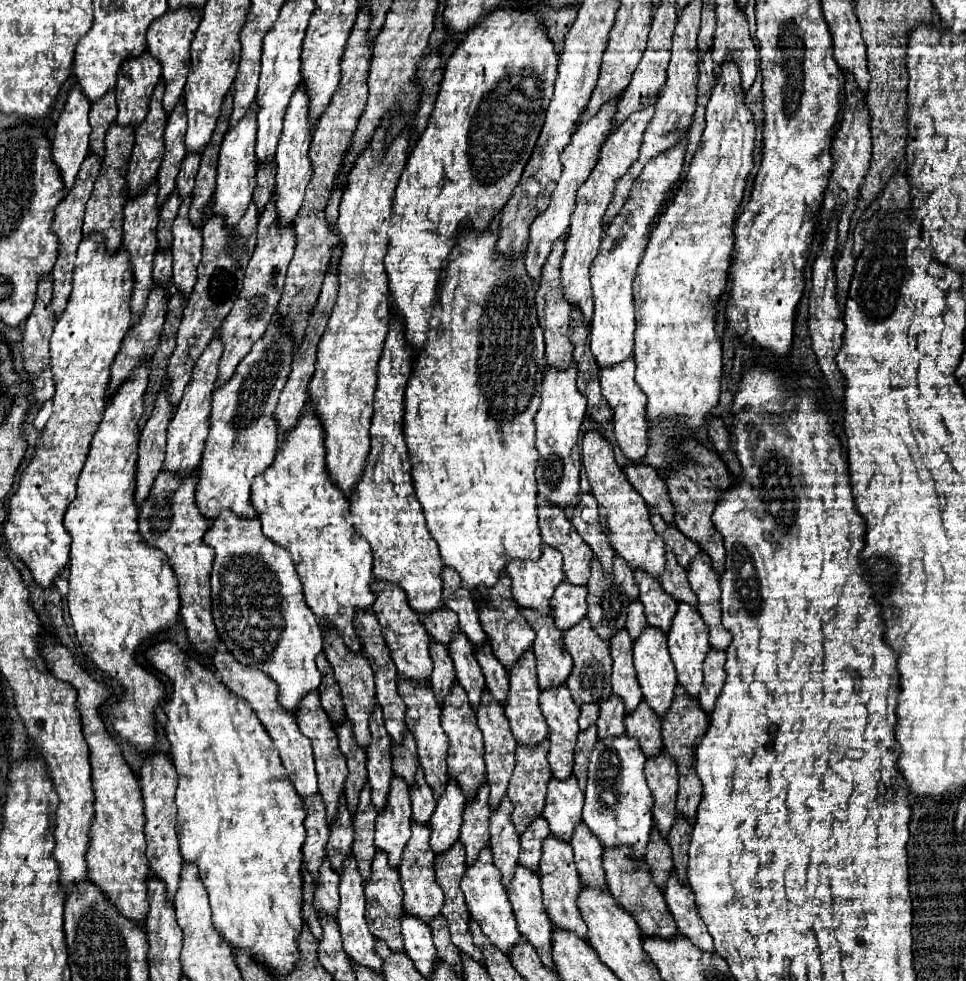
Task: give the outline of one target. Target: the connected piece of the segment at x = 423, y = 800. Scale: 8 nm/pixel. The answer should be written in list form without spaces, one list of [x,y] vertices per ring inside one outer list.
[[[419,766],[419,770],[417,770],[415,784],[411,786],[409,792],[411,792],[411,804],[413,804],[413,822],[415,822],[415,824],[421,824],[421,826],[427,826],[431,814],[435,812],[437,800],[435,800],[433,790],[429,788],[429,784],[427,784],[425,778],[423,778],[421,766]]]

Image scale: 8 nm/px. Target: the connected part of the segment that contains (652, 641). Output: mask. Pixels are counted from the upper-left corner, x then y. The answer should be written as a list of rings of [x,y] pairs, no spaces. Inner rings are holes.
[[[647,626],[643,630],[643,634],[633,644],[633,660],[635,660],[635,670],[637,670],[637,680],[639,680],[639,686],[641,686],[641,692],[643,692],[643,700],[663,720],[663,716],[667,714],[667,708],[671,708],[673,690],[677,686],[675,668],[673,668],[669,652],[667,652],[667,634],[657,632],[657,628]]]

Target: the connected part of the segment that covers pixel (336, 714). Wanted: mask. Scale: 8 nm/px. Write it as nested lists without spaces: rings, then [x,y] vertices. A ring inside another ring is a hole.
[[[321,652],[317,656],[317,668],[321,672],[321,686],[319,686],[319,694],[321,694],[321,704],[327,712],[327,716],[331,718],[333,726],[339,726],[339,722],[345,720],[345,712],[343,712],[343,702],[341,702],[341,694],[339,694],[339,684],[333,678],[331,672],[331,664],[327,662],[325,654]]]

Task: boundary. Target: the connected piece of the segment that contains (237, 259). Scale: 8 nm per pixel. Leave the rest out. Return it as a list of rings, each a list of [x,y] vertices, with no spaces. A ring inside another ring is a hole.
[[[251,202],[243,218],[239,220],[239,226],[235,226],[235,232],[223,230],[223,220],[219,216],[211,216],[205,226],[201,228],[203,234],[203,258],[197,266],[197,284],[193,288],[193,294],[187,300],[187,306],[183,310],[181,326],[177,332],[177,346],[167,362],[167,394],[169,402],[175,406],[181,402],[183,390],[191,378],[193,366],[197,358],[203,354],[203,350],[209,346],[215,330],[223,322],[223,316],[229,314],[235,296],[241,290],[243,284],[243,270],[247,268],[247,262],[251,260],[255,238],[257,238],[257,220],[259,212],[255,204]]]

